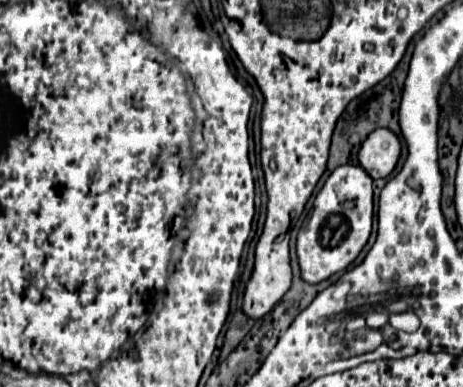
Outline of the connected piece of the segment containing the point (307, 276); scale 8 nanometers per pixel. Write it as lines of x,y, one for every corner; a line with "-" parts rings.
341,165
337,167
315,195
313,211
305,219
297,235
297,261
301,277
307,283
321,283
331,275
345,271
371,235
373,223
373,179
363,167

